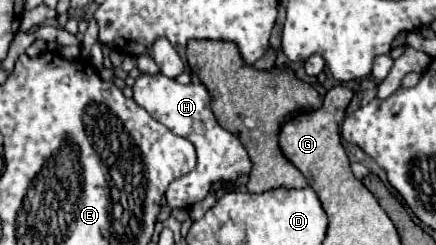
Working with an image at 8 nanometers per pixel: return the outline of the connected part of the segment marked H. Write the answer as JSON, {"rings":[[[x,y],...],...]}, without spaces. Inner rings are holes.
{"rings":[[[140,74],[134,84],[134,100],[138,106],[142,106],[154,120],[170,128],[174,134],[188,138],[198,154],[198,164],[196,168],[186,174],[176,178],[168,190],[166,190],[166,202],[170,208],[190,208],[196,202],[204,200],[210,188],[218,182],[232,184],[236,182],[242,174],[250,174],[252,162],[242,146],[242,142],[228,130],[224,130],[212,110],[210,110],[210,94],[204,88],[204,84],[188,84],[182,86],[172,78],[166,78],[164,74]]]}

